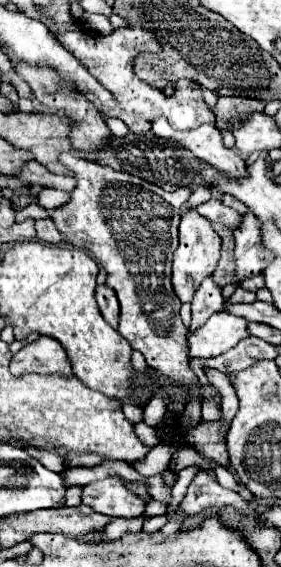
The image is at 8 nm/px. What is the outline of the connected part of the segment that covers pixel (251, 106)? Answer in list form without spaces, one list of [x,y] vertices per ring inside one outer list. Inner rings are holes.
[[[219,97],[219,129],[227,129],[227,119],[231,115],[243,115],[251,111],[263,111],[265,103],[261,99],[247,99],[247,97]]]

